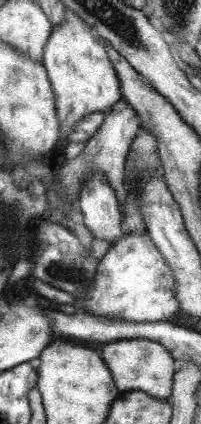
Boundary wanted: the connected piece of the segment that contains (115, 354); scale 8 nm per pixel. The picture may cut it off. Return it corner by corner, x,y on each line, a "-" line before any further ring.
122,339
106,343
101,357
110,369
120,393
142,391
158,400
168,401
178,363
165,346
148,339

